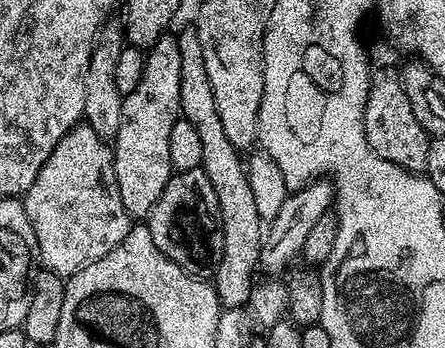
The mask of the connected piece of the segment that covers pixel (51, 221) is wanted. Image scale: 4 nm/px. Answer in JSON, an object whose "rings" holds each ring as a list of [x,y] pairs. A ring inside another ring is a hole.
{"rings":[[[84,123],[59,139],[35,175],[35,183],[24,193],[23,204],[35,231],[40,264],[66,279],[119,247],[131,228],[127,207],[119,199],[119,183],[115,183],[113,150],[106,138],[95,135]]]}

